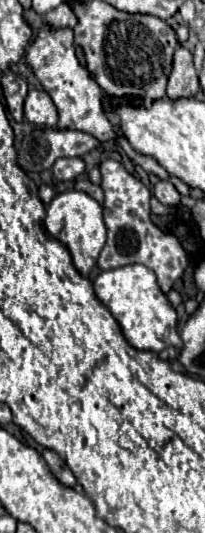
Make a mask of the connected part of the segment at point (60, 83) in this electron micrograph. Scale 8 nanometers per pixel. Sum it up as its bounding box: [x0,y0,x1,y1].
[26,26,170,180]

